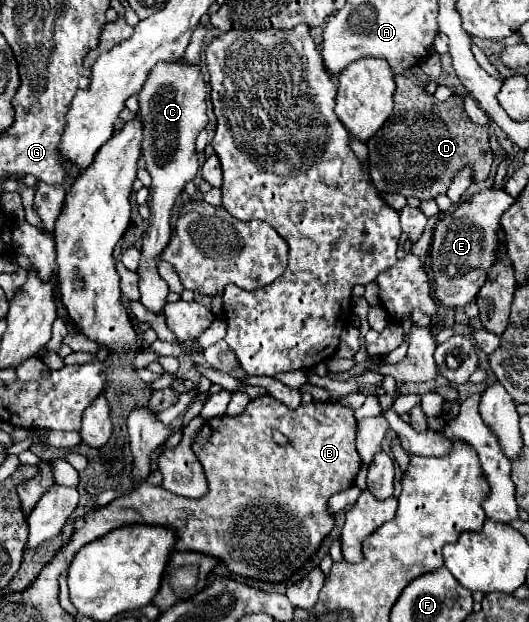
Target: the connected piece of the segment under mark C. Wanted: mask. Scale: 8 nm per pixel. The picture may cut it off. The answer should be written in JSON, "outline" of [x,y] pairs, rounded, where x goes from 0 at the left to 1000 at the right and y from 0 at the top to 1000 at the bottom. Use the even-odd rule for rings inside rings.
{"outline":[[[348,93],[336,96],[310,96],[299,100],[287,116],[280,119],[280,129],[272,132],[265,151],[265,193],[268,193],[268,254],[276,264],[276,273],[287,283],[280,331],[284,331],[284,354],[280,370],[268,392],[268,412],[261,428],[261,463],[265,463],[265,486],[276,492],[276,498],[291,505],[306,505],[314,492],[318,476],[318,457],[302,447],[295,421],[302,405],[314,399],[321,386],[321,341],[329,331],[329,322],[348,305],[348,296],[367,289],[374,277],[374,251],[371,251],[371,219],[378,209],[393,199],[389,186],[389,132],[382,109],[374,103],[355,103]]]}

